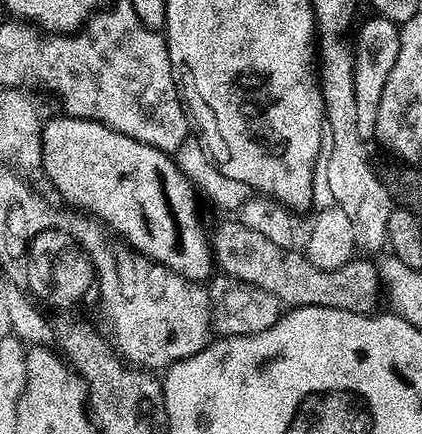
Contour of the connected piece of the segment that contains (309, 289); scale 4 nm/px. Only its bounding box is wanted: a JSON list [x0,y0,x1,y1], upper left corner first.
[210,219,384,315]

